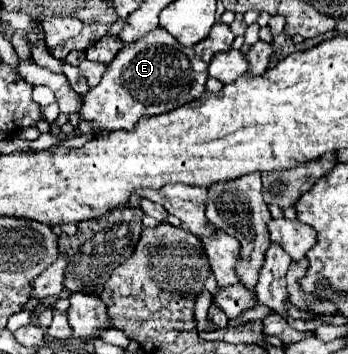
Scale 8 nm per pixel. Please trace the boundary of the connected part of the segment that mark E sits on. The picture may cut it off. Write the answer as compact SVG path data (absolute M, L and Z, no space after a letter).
M217 22L211 28L211 34L191 48L179 44L161 26L141 36L137 42L125 44L107 66L103 80L85 94L77 132L91 136L93 132L111 132L119 128L133 130L141 116L163 114L199 98L209 78L207 68L211 58L215 52L231 50L233 38L229 26Z

